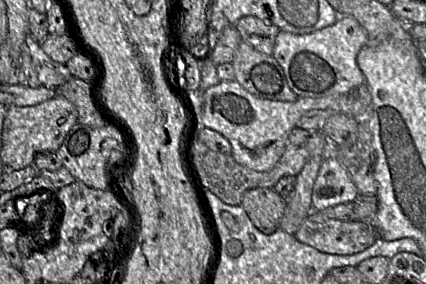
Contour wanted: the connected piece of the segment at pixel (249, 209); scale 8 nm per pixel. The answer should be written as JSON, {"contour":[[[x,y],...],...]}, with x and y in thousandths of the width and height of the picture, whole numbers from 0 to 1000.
{"contour":[[[606,658],[575,673],[563,722],[603,806],[620,824],[636,824],[657,803],[674,701],[641,662]]]}

